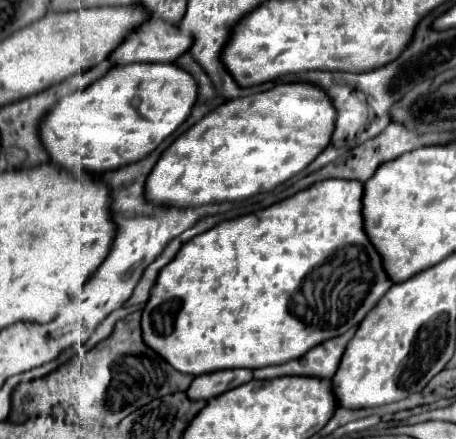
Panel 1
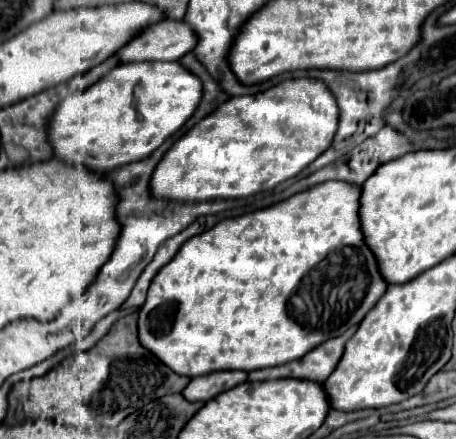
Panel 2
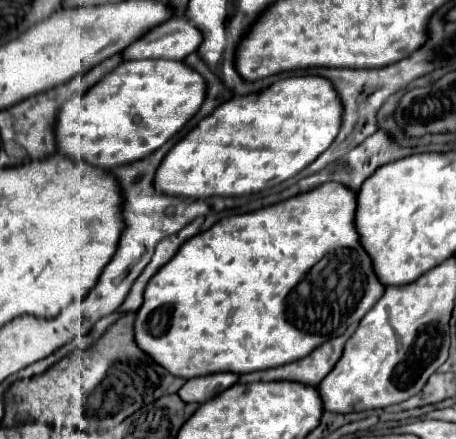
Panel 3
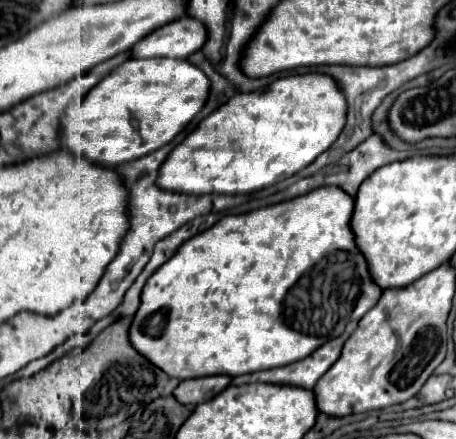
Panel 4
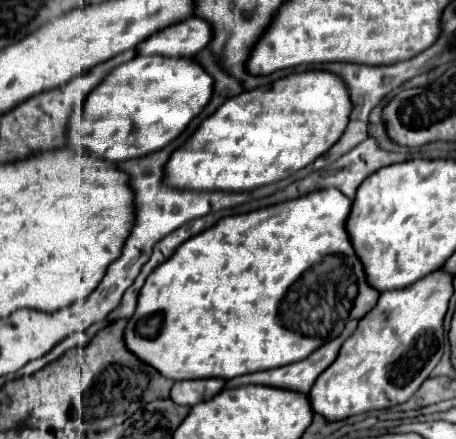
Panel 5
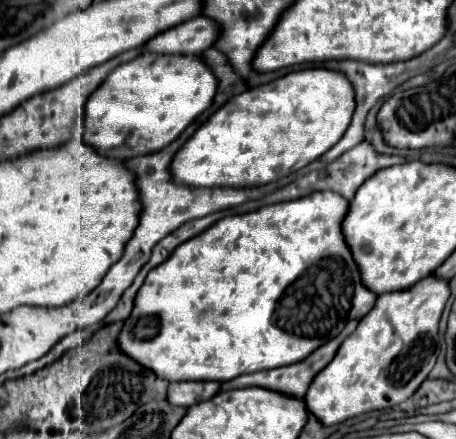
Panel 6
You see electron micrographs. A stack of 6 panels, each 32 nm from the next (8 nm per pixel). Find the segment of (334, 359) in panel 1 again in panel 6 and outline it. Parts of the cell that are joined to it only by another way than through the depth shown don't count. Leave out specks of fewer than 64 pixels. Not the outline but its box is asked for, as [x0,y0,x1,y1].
[220,320,356,396]

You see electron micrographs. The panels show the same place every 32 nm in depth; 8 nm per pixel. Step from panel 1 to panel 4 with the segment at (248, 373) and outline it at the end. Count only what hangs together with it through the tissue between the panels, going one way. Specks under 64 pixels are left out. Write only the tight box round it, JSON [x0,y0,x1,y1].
[174,376,232,404]

